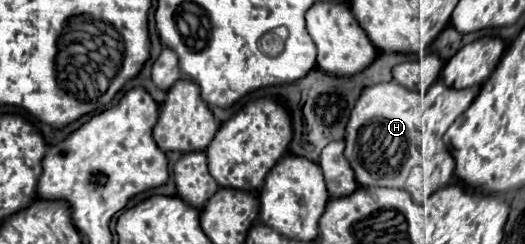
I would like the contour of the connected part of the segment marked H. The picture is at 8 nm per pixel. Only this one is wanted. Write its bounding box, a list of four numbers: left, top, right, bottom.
[344,79,474,199]

